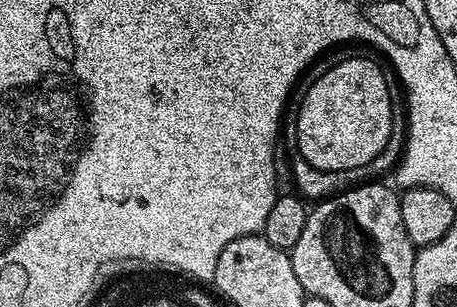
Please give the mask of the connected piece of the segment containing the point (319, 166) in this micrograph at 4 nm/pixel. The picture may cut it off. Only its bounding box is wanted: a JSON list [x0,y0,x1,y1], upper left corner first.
[297,58,395,170]

